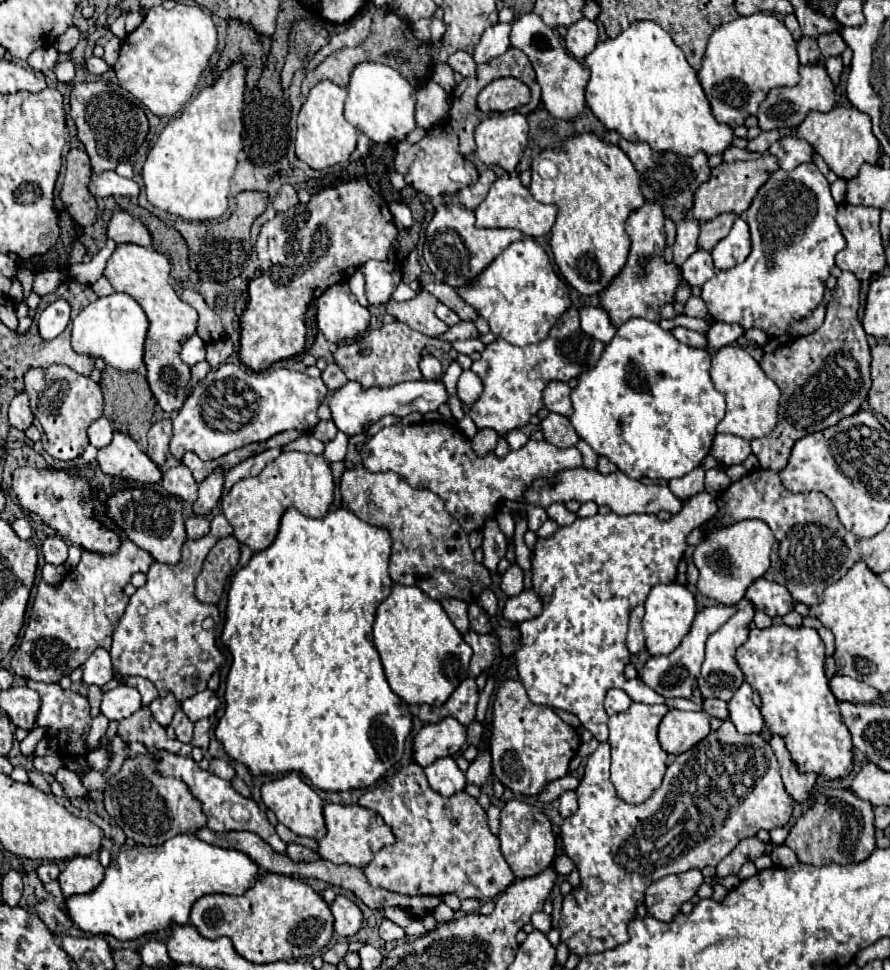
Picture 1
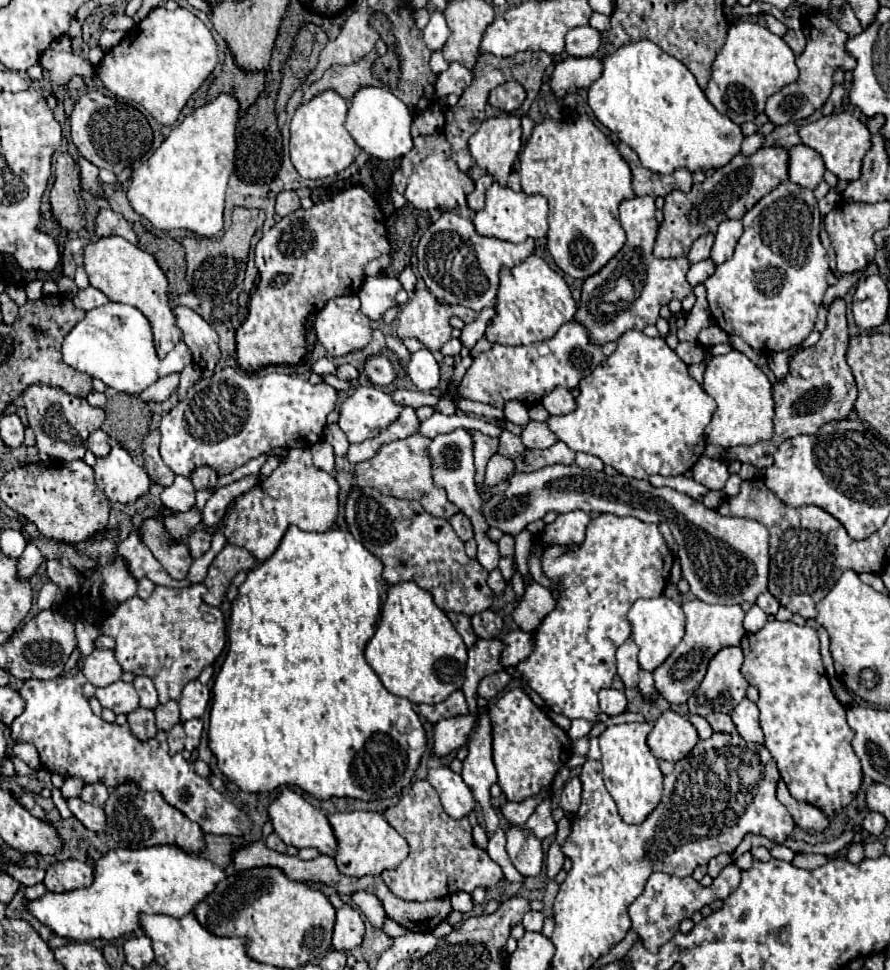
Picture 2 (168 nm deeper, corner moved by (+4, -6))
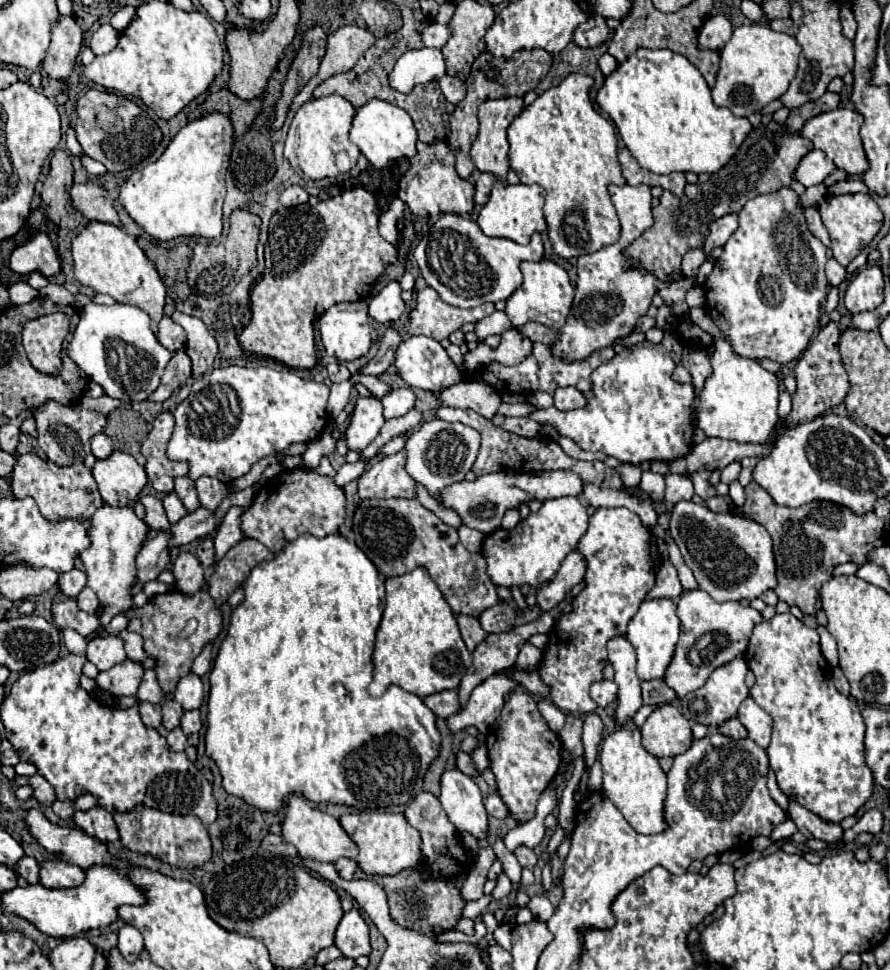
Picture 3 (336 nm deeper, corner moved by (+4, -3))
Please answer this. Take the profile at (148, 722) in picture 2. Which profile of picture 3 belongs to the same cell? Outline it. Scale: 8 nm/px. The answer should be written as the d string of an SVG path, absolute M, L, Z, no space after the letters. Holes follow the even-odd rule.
M139 703L139 715L147 727L159 727L161 725L161 707L159 705Z

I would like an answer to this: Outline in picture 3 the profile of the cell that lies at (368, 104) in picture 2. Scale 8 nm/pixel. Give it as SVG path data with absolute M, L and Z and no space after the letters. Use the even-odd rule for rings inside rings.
M369 99L363 107L357 109L349 137L361 149L361 153L369 159L369 163L377 169L385 167L393 159L413 157L417 153L415 151L417 133L415 133L415 127L413 127L409 113L397 105L383 101L383 99Z

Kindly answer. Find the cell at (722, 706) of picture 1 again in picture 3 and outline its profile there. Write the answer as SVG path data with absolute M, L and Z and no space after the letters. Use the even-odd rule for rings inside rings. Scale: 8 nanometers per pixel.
M731 717L727 721L723 721L719 727L717 727L719 733L727 735L727 737L733 737L733 739L743 739L747 737L747 729L741 725L741 721L737 717Z

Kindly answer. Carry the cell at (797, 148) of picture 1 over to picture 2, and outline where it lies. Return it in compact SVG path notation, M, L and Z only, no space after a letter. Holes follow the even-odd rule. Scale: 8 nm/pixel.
M793 146L789 148L789 180L813 190L819 182L823 182L825 164L819 152L809 146Z

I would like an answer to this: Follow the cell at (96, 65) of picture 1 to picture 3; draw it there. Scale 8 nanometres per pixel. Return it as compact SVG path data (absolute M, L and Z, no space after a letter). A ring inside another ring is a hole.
M59 17L55 29L51 31L51 45L47 57L43 59L43 71L57 81L67 81L79 49L81 49L81 29L71 17Z

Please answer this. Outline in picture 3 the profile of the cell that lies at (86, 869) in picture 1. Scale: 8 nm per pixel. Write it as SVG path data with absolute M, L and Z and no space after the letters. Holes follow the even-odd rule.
M51 859L41 863L41 885L51 889L67 889L77 887L85 881L85 871L73 863Z

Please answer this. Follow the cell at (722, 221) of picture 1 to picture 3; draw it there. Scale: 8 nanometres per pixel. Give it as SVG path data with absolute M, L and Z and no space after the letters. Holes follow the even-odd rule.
M689 249L683 257L683 265L681 265L681 271L685 273L685 277L695 277L697 275L697 269L701 267L701 263L705 261L705 251L703 249Z

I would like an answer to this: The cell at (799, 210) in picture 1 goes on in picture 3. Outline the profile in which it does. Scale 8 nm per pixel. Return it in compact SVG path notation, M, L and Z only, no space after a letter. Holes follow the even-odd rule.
M781 187L773 193L759 195L747 201L741 209L739 229L731 235L715 263L719 271L713 271L707 279L705 311L729 337L737 355L749 359L769 357L777 363L793 361L807 349L809 339L819 325L821 305L827 297L829 285L825 277L825 263L827 247L809 231L799 193L793 187Z

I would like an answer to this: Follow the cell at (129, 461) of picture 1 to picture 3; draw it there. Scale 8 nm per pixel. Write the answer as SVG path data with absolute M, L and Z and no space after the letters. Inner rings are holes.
M113 451L107 459L101 459L93 467L93 477L99 485L99 493L107 505L125 507L137 501L137 495L147 485L145 469L133 455Z

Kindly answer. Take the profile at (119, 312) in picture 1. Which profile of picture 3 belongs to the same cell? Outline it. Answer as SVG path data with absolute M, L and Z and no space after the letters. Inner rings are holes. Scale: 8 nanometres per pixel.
M127 303L85 305L81 309L81 321L73 331L73 339L67 345L67 355L103 387L105 395L121 401L147 399L157 389L161 373L173 357L173 353L153 335L149 315Z

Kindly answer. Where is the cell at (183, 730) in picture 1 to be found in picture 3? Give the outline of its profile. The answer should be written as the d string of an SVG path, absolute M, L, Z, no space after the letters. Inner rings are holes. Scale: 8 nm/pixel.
M175 727L173 731L169 731L167 735L167 745L171 751L185 751L187 747L187 737L183 735L183 731L179 727Z

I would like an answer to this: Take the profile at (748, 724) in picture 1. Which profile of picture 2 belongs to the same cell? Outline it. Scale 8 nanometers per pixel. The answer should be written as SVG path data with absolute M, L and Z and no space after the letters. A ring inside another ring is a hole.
M745 698L733 712L731 718L745 742L757 742L763 744L763 732L759 726L759 708L755 702Z

